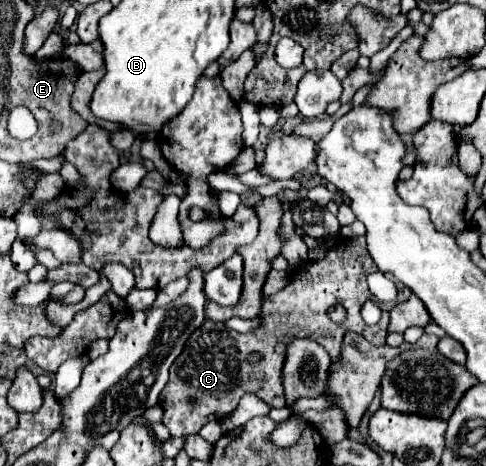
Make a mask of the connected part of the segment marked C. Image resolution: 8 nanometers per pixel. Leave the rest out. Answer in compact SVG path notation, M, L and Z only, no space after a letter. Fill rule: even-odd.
M359 236L359 238L343 238L339 240L339 244L331 246L327 256L319 262L305 262L301 264L295 272L291 272L291 282L289 286L285 286L281 292L265 298L263 302L263 322L261 322L261 328L257 328L255 332L251 334L239 334L235 330L229 330L225 324L215 324L211 320L205 320L201 328L197 328L183 352L179 354L179 358L171 364L171 370L169 370L169 382L167 386L163 388L161 396L159 396L159 406L163 408L163 424L169 428L171 434L195 434L201 430L201 426L205 426L207 422L211 420L221 420L223 416L227 416L229 412L233 412L239 404L239 398L245 394L245 392L253 392L257 394L261 400L269 402L271 406L275 408L283 408L285 406L285 394L283 394L283 384L281 384L281 368L283 368L283 354L287 350L287 342L295 336L311 336L315 338L321 346L325 346L325 350L329 352L329 356L333 360L339 360L339 352L341 352L341 342L343 342L343 334L347 330L347 326L353 326L353 330L357 334L365 334L367 340L371 340L373 344L383 344L385 342L385 330L379 328L379 326L367 326L361 318L361 306L367 302L367 300L373 300L379 307L383 307L383 304L387 304L387 308L393 306L393 302L381 302L369 292L367 288L367 274L371 272L377 272L379 268L375 266L373 258L369 256L367 252L367 244L365 244L365 236ZM341 304L347 312L347 318L345 322L341 324L335 324L329 320L327 312L329 308ZM251 352L257 352L259 354L259 362L257 364L251 364L247 360L247 356Z

